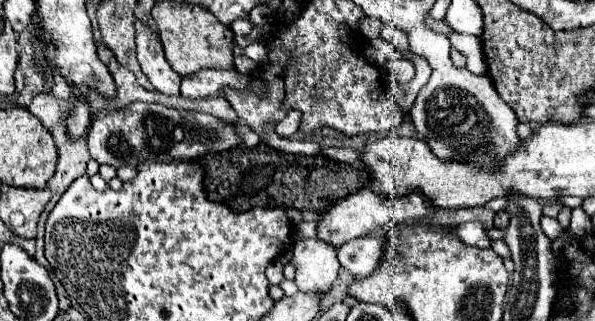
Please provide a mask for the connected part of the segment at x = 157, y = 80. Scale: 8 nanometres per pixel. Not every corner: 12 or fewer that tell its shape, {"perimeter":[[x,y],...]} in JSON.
{"perimeter":[[136,19],[136,59],[156,91],[180,95],[158,35]]}

